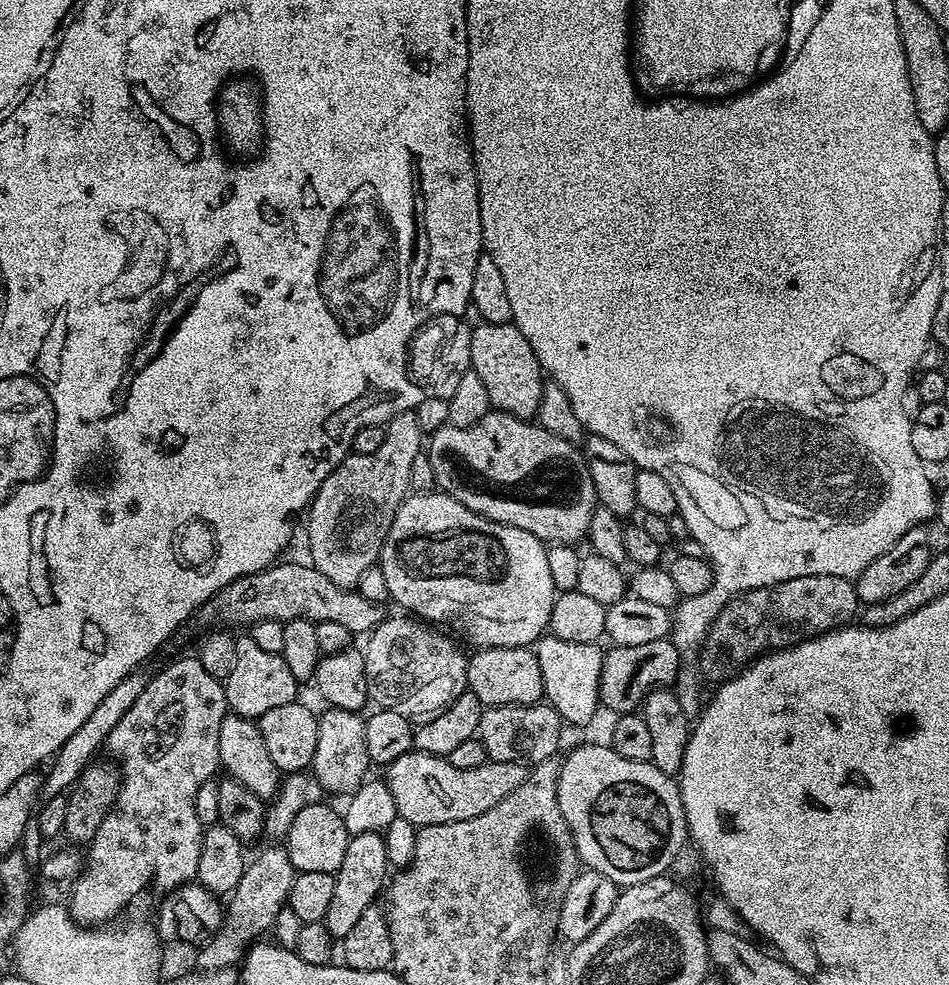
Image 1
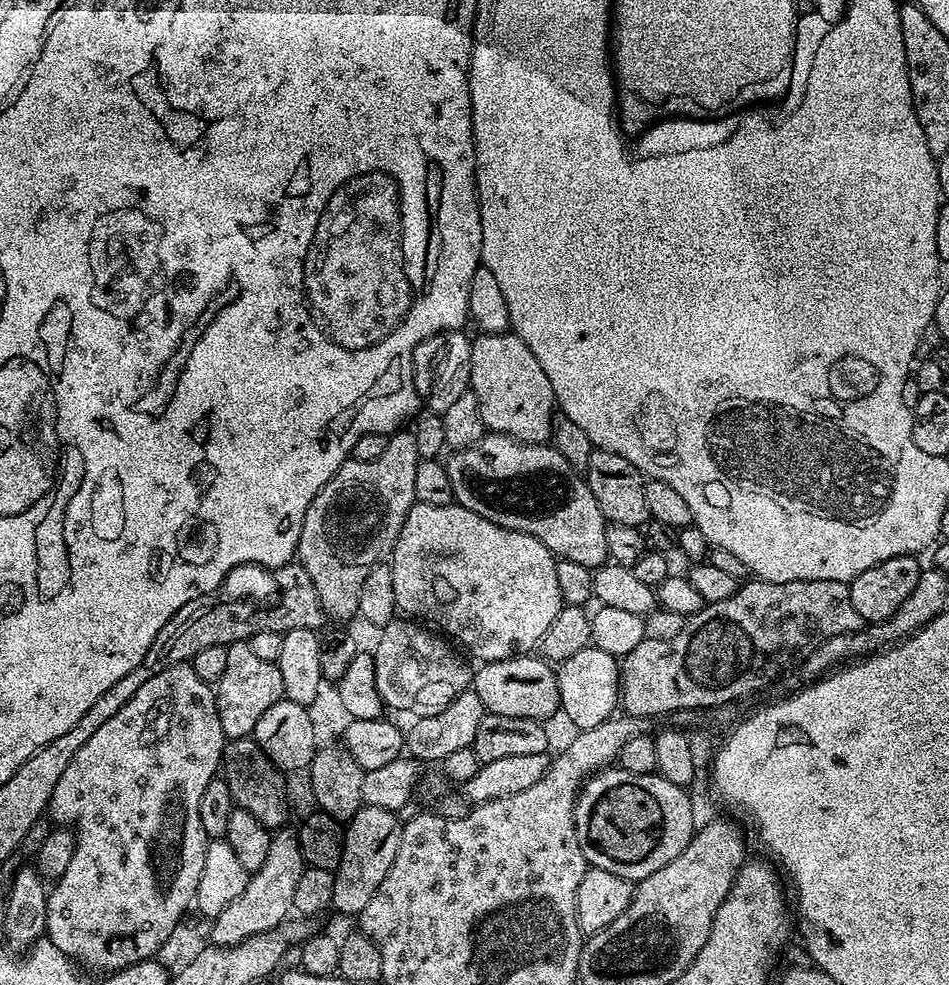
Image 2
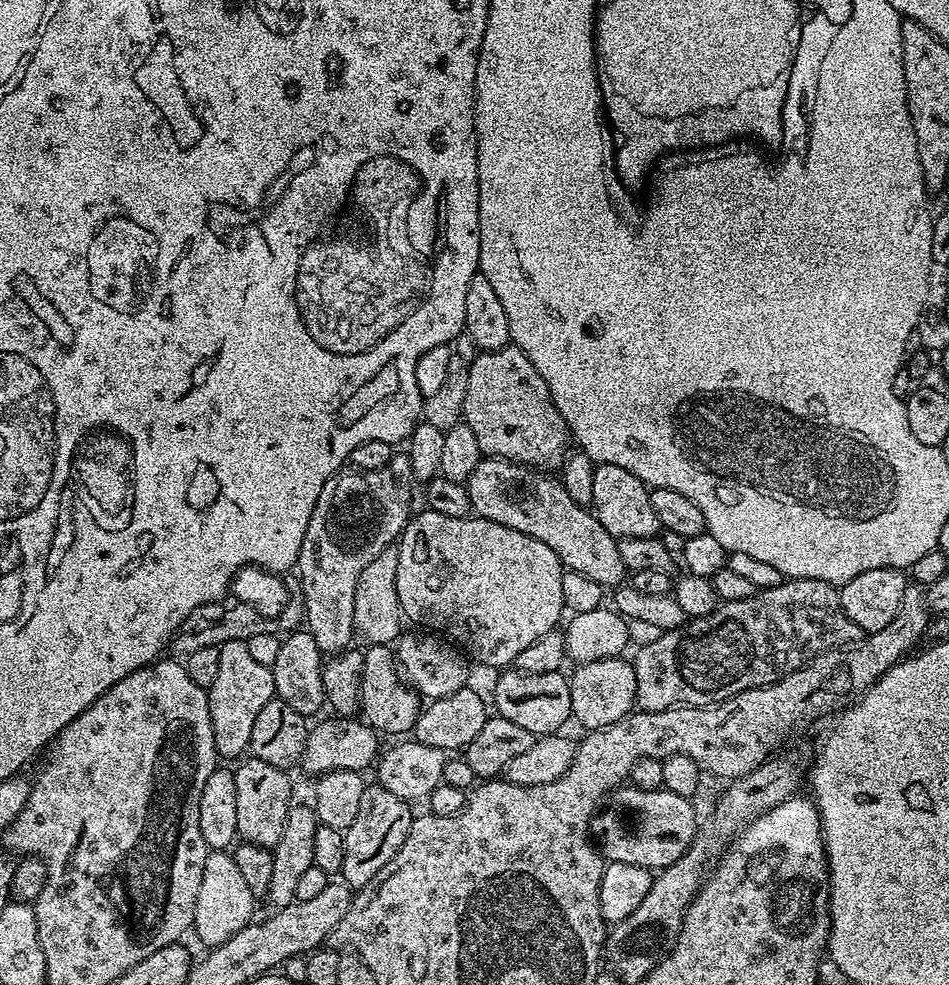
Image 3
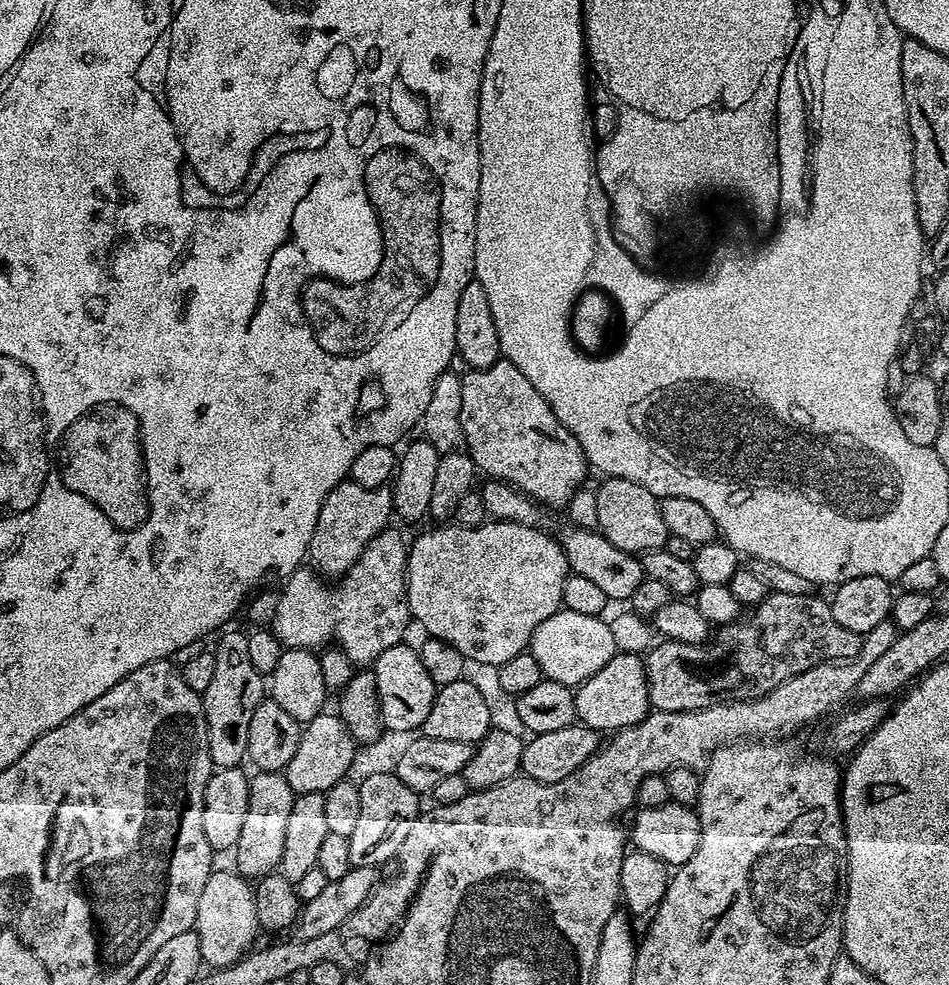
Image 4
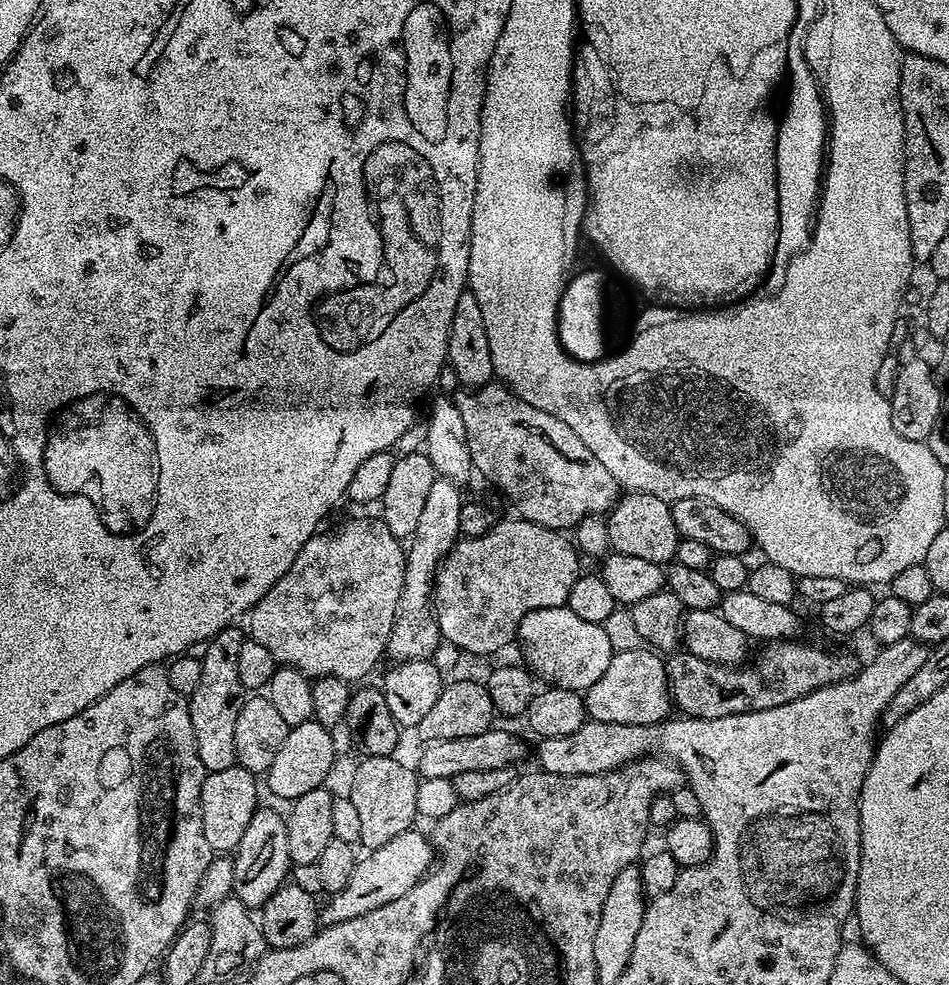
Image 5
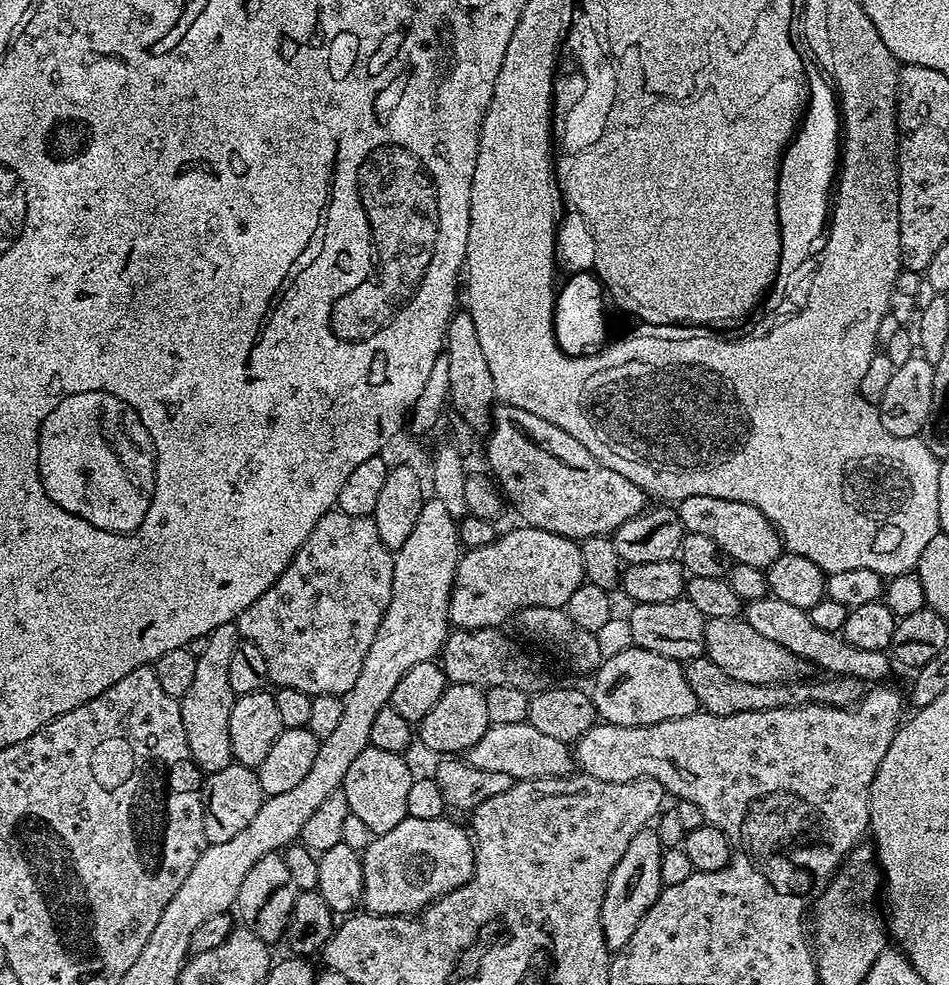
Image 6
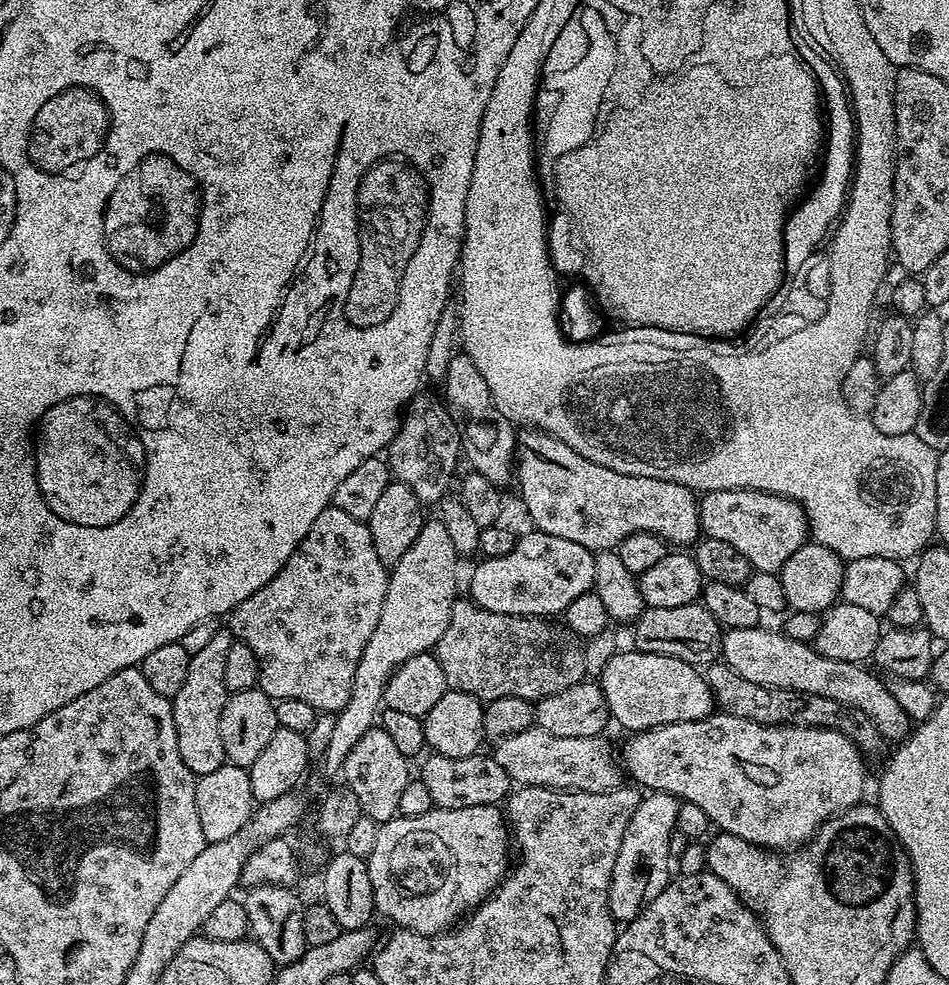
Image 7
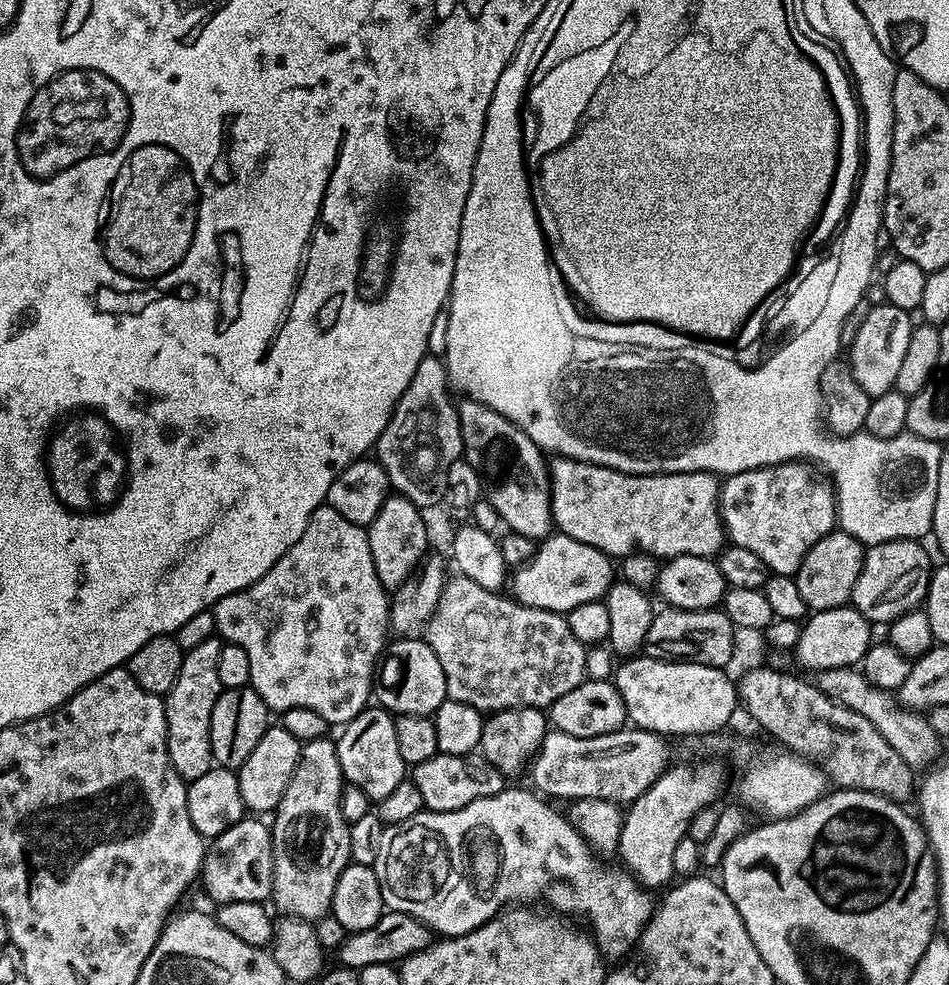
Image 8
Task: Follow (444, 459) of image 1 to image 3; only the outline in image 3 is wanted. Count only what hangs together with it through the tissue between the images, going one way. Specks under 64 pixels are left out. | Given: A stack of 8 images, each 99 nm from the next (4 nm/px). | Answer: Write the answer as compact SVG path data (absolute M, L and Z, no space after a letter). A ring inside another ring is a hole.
M481 458L478 466L474 466L474 474L470 474L466 481L472 511L479 519L510 526L510 530L518 530L522 534L530 534L530 538L538 538L538 542L546 542L546 546L550 546L550 550L558 554L567 571L586 574L586 578L598 582L605 590L621 587L626 580L626 569L622 554L618 554L616 537L606 531L602 522L598 522L585 505L574 502L574 498L570 498L570 494L564 489L563 483L552 476L555 475L529 468L527 464L515 464L513 460Z

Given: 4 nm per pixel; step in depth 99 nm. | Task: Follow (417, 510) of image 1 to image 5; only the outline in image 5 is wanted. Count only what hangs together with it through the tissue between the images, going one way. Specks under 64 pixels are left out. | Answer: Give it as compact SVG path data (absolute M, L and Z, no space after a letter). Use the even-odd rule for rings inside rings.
M513 518L493 523L492 529L481 536L457 539L452 551L440 561L432 602L441 637L460 648L461 653L473 652L488 656L517 639L516 627L530 610L562 608L567 605L570 586L581 576L581 553L563 531L538 526L529 520Z

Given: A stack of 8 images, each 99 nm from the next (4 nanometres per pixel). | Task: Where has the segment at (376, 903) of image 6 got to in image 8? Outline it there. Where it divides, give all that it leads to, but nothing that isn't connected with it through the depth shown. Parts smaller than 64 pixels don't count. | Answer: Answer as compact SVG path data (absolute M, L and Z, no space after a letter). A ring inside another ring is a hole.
M505 786L498 794L494 794L490 798L478 798L474 802L470 802L470 806L462 806L462 810L454 810L453 812L430 812L425 810L414 814L414 818L406 818L406 822L385 827L382 834L382 847L378 850L378 858L374 865L378 886L382 890L385 909L401 912L402 914L410 914L414 918L418 918L418 922L422 922L432 929L433 933L439 934L444 938L451 938L454 936L465 936L468 932L473 932L476 928L480 928L492 917L499 916L502 910L509 907L510 902L545 900L552 907L549 909L555 910L565 917L577 918L576 916L585 916L589 924L587 927L594 933L596 945L600 947L601 953L609 961L616 959L616 961L619 961L621 958L627 957L632 949L635 948L636 941L644 933L644 928L648 925L648 920L652 916L654 911L653 893L645 888L644 885L638 883L636 877L623 867L603 868L600 865L601 857L588 847L588 843L584 840L584 835L573 824L569 823L567 817L561 813L559 816L548 805L551 803L543 795L537 794L527 787L525 788Z

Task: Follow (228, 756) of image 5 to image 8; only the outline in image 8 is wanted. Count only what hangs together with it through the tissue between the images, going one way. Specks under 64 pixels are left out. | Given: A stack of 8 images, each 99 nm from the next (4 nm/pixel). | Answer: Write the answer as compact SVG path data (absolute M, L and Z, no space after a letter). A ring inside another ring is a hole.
M212 634L209 640L200 640L192 649L189 647L174 686L163 697L170 762L186 782L202 778L202 774L214 767L210 750L210 714L214 714L214 702L218 702L222 691L218 682L221 643L219 635Z

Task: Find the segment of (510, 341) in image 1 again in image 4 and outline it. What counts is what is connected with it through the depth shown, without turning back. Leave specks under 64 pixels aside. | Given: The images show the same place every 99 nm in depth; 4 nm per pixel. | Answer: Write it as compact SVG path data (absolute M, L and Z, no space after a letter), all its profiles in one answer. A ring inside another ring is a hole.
M503 358L496 361L489 368L473 368L460 376L462 382L462 434L463 447L470 459L475 462L485 477L502 480L506 484L513 484L518 491L526 493L531 500L541 506L549 504L552 508L563 509L568 500L585 483L590 473L590 465L578 438L562 426L562 422L550 410L546 398L530 386L530 378L518 370L510 361Z

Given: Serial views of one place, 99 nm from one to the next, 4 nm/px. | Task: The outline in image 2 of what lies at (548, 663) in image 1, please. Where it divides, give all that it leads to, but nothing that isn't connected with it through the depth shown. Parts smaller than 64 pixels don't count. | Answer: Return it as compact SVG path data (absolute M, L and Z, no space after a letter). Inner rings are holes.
M589 646L578 650L578 654L559 661L556 668L556 681L560 695L560 712L573 724L573 729L583 730L598 726L602 722L612 719L617 711L620 702L620 660L610 655L606 650Z

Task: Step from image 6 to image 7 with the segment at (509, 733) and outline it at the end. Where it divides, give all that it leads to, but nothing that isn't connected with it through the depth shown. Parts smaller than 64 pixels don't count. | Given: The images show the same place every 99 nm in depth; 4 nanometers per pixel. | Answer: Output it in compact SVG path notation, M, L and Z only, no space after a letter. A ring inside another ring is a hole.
M535 726L506 737L495 745L494 755L498 766L506 770L508 777L520 786L542 786L560 788L564 792L609 792L611 788L621 787L622 764L612 753L612 744L603 735L590 738L558 738L558 734L546 734L546 730Z

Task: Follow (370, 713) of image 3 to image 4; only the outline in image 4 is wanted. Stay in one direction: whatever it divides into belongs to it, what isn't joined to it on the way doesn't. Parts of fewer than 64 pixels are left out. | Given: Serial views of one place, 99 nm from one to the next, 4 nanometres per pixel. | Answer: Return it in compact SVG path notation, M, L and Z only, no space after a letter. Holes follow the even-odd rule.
M401 642L390 646L390 650L382 650L378 654L376 663L371 665L371 672L378 686L378 706L380 707L380 722L385 729L392 732L412 732L423 729L426 714L430 714L430 706L434 706L437 684L426 674L426 666L422 666L422 658L415 647L411 648L408 642Z

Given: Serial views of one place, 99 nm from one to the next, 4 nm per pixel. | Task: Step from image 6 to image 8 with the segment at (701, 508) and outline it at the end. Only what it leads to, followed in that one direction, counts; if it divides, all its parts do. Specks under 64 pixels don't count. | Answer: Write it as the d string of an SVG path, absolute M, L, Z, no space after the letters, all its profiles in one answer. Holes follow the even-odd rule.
M808 462L748 470L721 483L720 520L727 539L733 545L752 550L769 573L795 577L802 558L810 554L810 546L837 527L836 493L833 485Z

